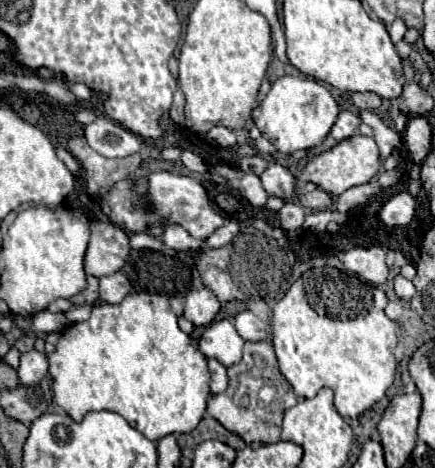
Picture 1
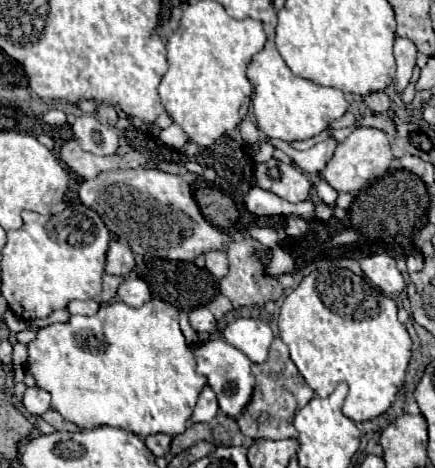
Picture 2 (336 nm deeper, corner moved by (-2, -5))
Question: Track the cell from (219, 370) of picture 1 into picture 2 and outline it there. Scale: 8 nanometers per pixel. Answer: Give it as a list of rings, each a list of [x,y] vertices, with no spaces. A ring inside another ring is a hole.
[[[205,386],[199,394],[199,400],[193,408],[193,416],[191,416],[191,422],[211,422],[219,412],[219,406],[217,406],[217,398],[213,394],[213,390],[209,386]]]

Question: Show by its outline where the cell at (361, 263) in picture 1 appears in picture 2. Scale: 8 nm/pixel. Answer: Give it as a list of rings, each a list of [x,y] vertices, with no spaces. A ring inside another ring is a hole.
[[[386,253],[373,254],[359,260],[365,276],[385,294],[397,296],[405,288],[405,280],[395,266],[395,258]]]

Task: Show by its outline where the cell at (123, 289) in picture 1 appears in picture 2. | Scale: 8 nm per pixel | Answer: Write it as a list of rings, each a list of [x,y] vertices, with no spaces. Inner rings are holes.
[[[127,278],[117,290],[117,298],[133,308],[141,308],[151,300],[151,290],[141,278]]]

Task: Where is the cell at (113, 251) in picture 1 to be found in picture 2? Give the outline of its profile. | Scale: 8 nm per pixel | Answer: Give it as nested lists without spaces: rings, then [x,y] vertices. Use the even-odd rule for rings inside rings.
[[[113,240],[109,244],[109,250],[107,250],[107,266],[105,266],[105,272],[107,274],[127,276],[133,268],[135,268],[135,258],[133,258],[131,248],[127,244],[123,244],[123,242]]]

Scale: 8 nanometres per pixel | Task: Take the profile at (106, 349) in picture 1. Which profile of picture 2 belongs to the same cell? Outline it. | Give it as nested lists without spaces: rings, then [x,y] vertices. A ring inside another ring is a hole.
[[[153,298],[149,300],[147,304],[143,304],[141,308],[131,308],[129,304],[125,302],[111,302],[111,304],[103,304],[99,308],[97,314],[93,316],[71,316],[67,322],[61,322],[61,324],[51,324],[47,328],[41,328],[37,330],[37,336],[33,342],[27,344],[27,352],[29,352],[29,360],[27,360],[27,372],[35,378],[37,386],[47,390],[51,394],[51,408],[57,410],[65,420],[77,424],[79,428],[99,428],[99,426],[115,426],[115,428],[123,428],[127,432],[133,432],[141,438],[149,436],[149,434],[169,434],[169,436],[177,436],[181,432],[185,432],[187,428],[187,422],[191,418],[191,412],[193,412],[193,406],[197,402],[197,396],[201,392],[201,388],[205,386],[207,378],[197,374],[195,370],[195,358],[193,358],[193,352],[191,348],[187,346],[187,340],[179,328],[179,310],[159,298]]]

